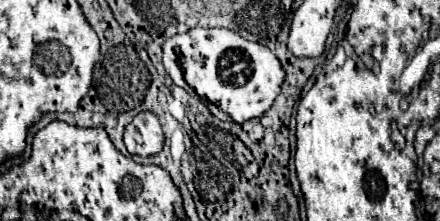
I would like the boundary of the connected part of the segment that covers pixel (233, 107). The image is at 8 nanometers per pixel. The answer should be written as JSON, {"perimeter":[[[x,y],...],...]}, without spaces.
{"perimeter":[[[192,28],[184,34],[168,38],[162,52],[164,68],[176,84],[180,82],[178,78],[184,76],[186,84],[190,84],[198,96],[216,104],[238,124],[262,116],[280,94],[280,84],[284,82],[280,62],[266,46],[244,40],[226,28]]]}

